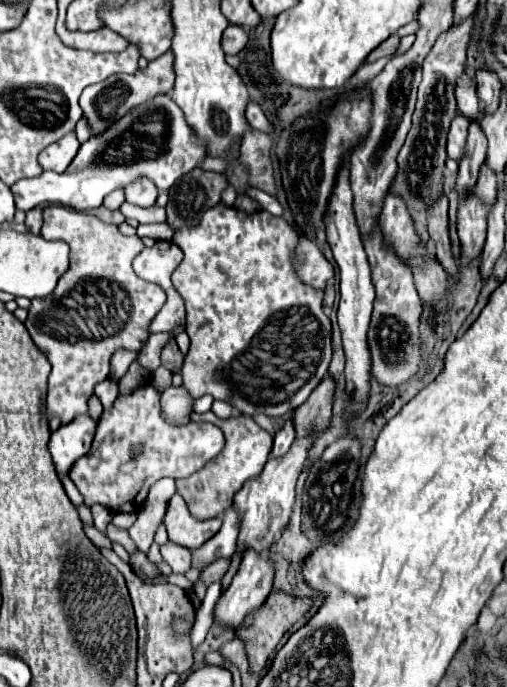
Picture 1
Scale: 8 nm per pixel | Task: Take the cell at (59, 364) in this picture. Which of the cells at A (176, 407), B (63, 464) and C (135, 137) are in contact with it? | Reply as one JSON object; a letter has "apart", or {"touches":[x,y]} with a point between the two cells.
{"A":"apart","B":{"touches":[73,419]},"C":{"touches":[70,207]}}

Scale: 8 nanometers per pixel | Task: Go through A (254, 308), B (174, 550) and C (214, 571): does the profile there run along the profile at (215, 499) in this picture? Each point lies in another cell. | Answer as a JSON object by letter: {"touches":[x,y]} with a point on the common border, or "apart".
{"A":{"touches":[245,414]},"B":"apart","C":"apart"}

